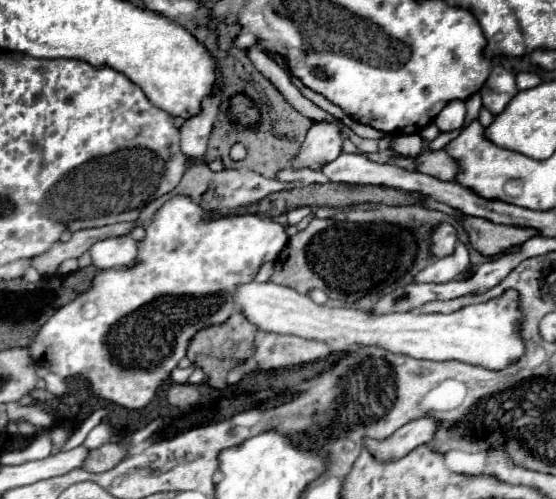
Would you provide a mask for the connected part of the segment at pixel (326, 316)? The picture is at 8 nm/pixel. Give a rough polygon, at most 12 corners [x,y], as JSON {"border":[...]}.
{"border":[[276,283],[236,305],[260,331],[504,369],[518,295],[456,313],[330,309]]}

